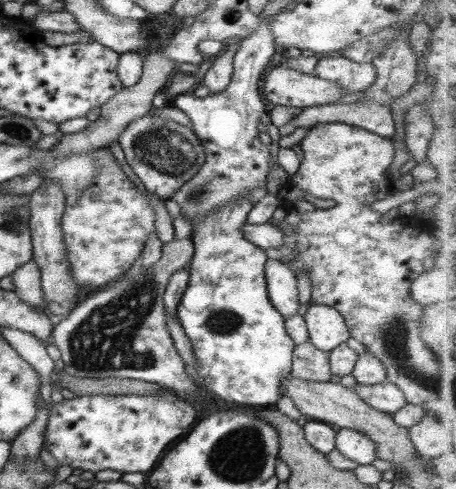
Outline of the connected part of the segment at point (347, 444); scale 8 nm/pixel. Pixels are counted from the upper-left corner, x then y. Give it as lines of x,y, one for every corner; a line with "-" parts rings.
350,429
336,431
334,449
358,465
369,464
375,459
374,444
366,436

